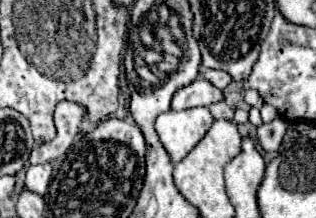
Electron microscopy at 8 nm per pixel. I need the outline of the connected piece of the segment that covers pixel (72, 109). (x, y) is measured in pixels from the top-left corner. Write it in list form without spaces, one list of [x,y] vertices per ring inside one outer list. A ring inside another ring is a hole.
[[[61,101],[53,113],[57,137],[51,143],[45,143],[45,145],[33,149],[29,161],[35,165],[41,161],[53,161],[57,157],[63,157],[69,151],[69,147],[73,145],[85,117],[87,117],[87,113],[85,113],[83,105],[73,103],[73,101]]]

